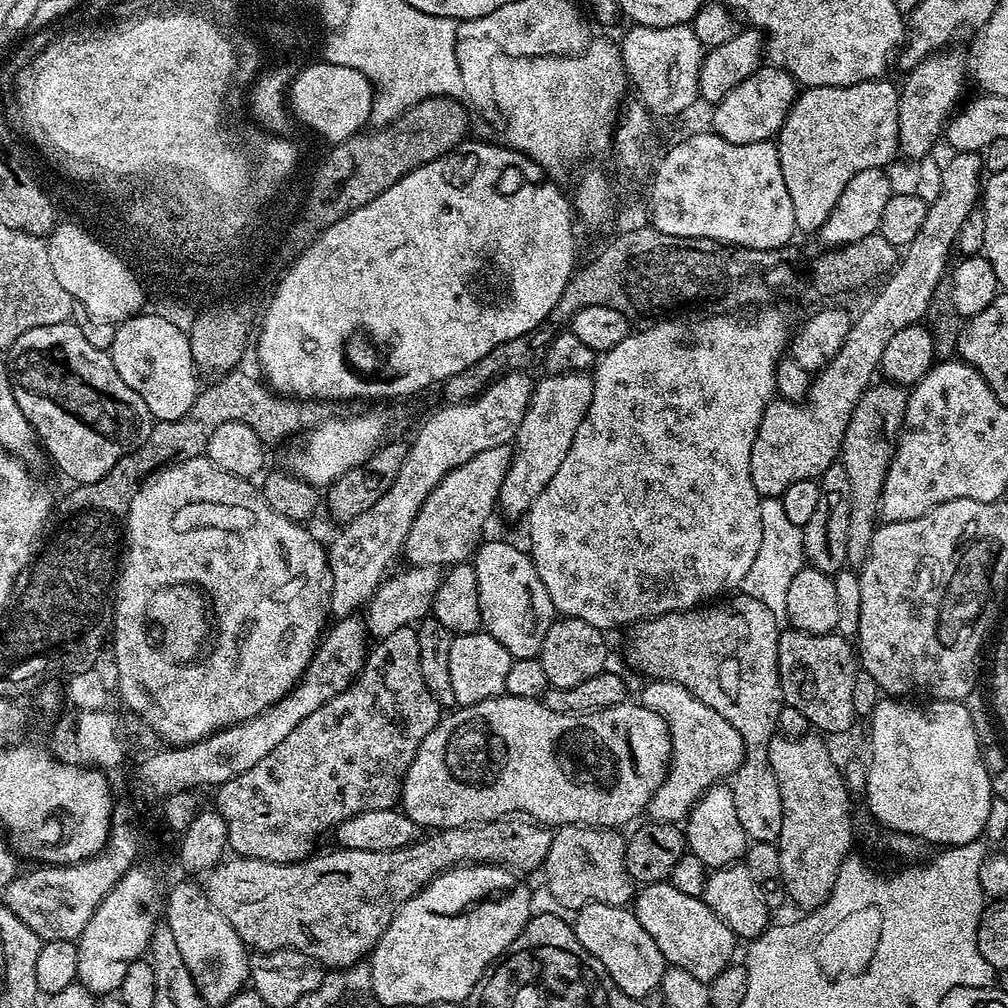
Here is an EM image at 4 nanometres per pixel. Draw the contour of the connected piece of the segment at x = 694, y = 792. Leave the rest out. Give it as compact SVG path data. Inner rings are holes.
M652 680L641 690L639 703L654 710L664 717L668 724L668 733L672 739L672 755L668 762L668 772L654 796L650 798L646 809L649 821L657 824L679 825L687 820L689 812L711 788L727 781L733 772L737 772L740 763L745 760L746 753L742 734L718 714L718 710L710 710L706 702L694 698L690 690L681 684L669 680Z

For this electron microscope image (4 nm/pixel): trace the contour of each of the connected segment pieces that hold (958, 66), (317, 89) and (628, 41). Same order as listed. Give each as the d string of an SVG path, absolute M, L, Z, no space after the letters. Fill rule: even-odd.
M952 50L943 54L925 57L919 64L913 65L904 80L904 88L899 89L898 102L898 142L899 155L909 156L912 162L919 162L933 151L936 139L941 139L946 128L946 121L953 115L957 107L956 99L964 88L964 72L966 76L966 60L955 56Z
M327 62L308 64L297 71L290 85L290 108L295 119L335 146L357 135L371 121L374 86L350 66Z
M679 24L665 28L632 26L619 41L620 57L628 74L631 87L653 117L676 116L692 103L697 103L698 74L704 61L705 47L698 42L691 26Z

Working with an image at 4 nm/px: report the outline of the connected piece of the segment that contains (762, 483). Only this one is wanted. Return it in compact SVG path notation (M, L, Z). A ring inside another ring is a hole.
M956 152L942 164L942 190L938 198L928 205L926 222L922 222L914 242L903 249L898 263L890 275L879 285L880 293L869 302L853 319L852 328L846 334L846 342L842 342L842 350L821 372L815 373L814 379L808 385L808 394L803 402L793 402L776 398L769 403L762 414L762 422L758 426L758 434L750 450L750 478L754 482L756 492L762 498L779 498L794 482L816 480L824 475L830 465L837 463L840 454L840 443L846 434L846 426L850 422L850 414L854 414L854 406L858 406L858 398L862 398L864 389L873 383L877 375L880 359L886 351L890 338L911 324L921 323L930 306L931 296L940 279L946 276L949 269L948 255L956 248L958 232L962 222L972 210L977 208L982 196L982 156L977 152Z

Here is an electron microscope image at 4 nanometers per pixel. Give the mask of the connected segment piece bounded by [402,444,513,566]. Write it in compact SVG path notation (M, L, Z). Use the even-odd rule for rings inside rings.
M508 444L490 446L490 450L482 450L482 454L474 454L462 466L450 470L434 486L430 498L422 502L422 510L418 510L402 549L403 559L408 559L409 565L451 566L465 563L475 553L492 511L497 511L499 490L510 470L512 451Z

